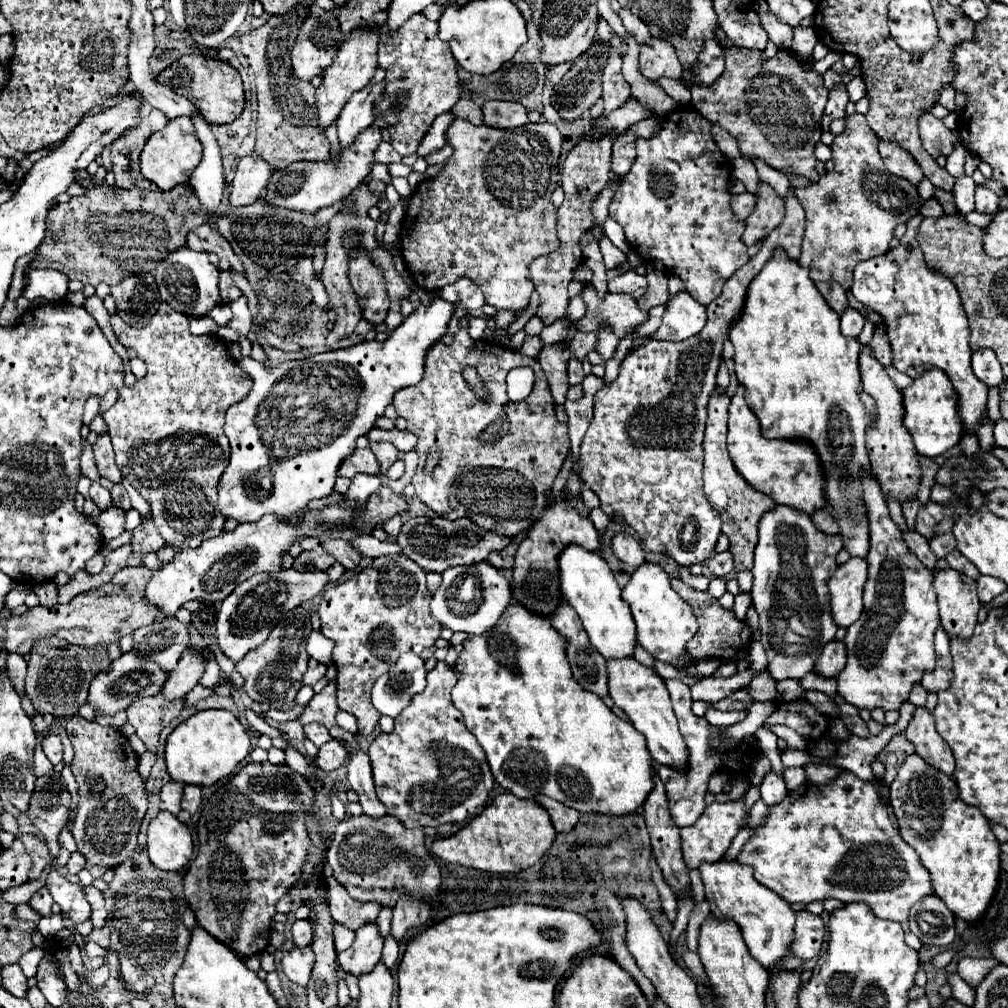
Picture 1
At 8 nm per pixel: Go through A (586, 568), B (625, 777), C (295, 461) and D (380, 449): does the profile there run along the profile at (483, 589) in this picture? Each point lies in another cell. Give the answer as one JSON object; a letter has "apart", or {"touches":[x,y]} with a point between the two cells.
{"A":"apart","B":{"touches":[493,624]},"C":"apart","D":"apart"}

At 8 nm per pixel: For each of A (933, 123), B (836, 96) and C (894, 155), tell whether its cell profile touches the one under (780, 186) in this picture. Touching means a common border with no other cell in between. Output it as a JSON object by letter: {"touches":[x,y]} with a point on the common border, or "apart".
{"A":"apart","B":"apart","C":"apart"}

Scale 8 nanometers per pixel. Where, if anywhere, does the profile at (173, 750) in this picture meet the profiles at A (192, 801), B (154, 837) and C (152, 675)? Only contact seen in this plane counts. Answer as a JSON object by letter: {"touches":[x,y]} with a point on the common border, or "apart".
{"A":{"touches":[193,785]},"B":"apart","C":"apart"}

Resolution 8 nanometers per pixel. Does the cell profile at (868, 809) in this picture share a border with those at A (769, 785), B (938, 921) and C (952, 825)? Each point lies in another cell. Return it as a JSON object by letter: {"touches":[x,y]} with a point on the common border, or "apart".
{"A":{"touches":[780,801]},"B":{"touches":[914,903]},"C":{"touches":[910,846]}}

